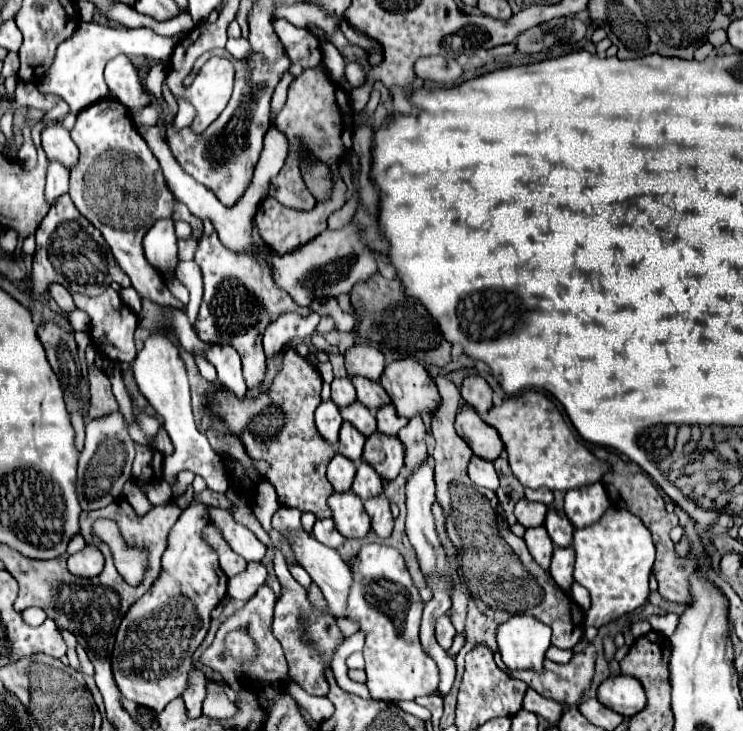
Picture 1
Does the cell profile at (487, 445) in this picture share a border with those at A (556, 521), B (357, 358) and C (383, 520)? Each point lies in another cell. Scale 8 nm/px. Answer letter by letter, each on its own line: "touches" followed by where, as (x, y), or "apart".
A: apart
B: apart
C: apart

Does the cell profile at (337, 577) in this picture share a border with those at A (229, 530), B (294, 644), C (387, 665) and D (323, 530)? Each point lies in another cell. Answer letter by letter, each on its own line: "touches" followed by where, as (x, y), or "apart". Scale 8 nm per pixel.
A: apart
B: touches (332, 616)
C: touches (350, 589)
D: touches (321, 542)

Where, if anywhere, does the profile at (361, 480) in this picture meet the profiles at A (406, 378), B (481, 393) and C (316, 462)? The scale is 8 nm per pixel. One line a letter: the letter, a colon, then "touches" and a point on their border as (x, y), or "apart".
A: apart
B: apart
C: apart

